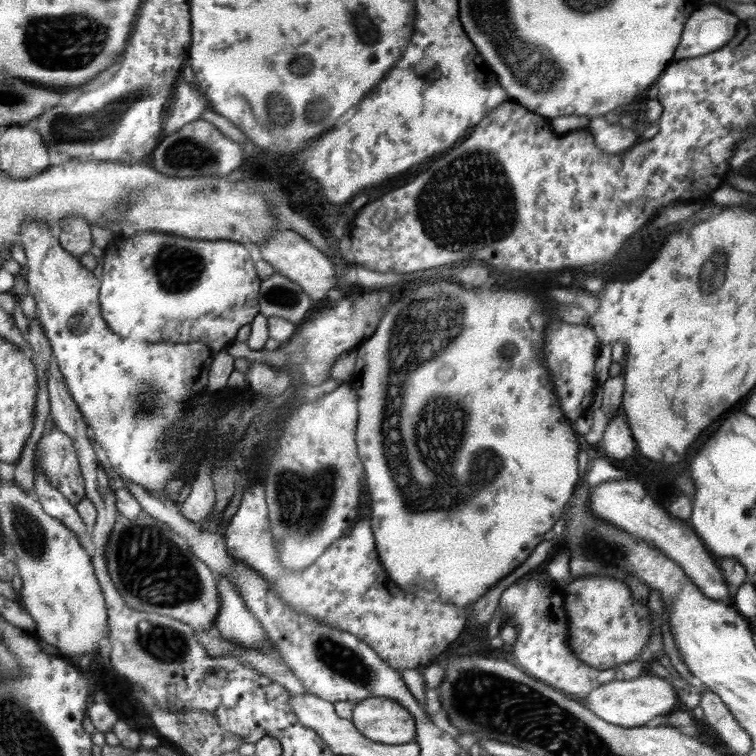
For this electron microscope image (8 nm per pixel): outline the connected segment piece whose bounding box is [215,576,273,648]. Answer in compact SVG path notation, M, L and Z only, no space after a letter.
M217 576L218 593L220 593L220 614L216 617L216 628L220 637L235 642L246 648L272 646L273 642L264 632L264 628L256 617L248 612L244 599L240 598L239 590L226 577Z

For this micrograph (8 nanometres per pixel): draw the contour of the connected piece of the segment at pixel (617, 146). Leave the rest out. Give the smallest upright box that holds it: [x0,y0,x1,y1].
[592,118,639,155]

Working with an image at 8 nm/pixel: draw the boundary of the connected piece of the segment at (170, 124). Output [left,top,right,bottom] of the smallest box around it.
[163,78,208,136]

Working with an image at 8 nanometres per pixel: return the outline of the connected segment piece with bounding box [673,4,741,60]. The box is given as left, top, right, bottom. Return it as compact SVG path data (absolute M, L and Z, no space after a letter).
M700 6L700 10L690 14L684 26L682 42L676 48L674 60L699 57L720 50L736 34L740 21L718 6Z

